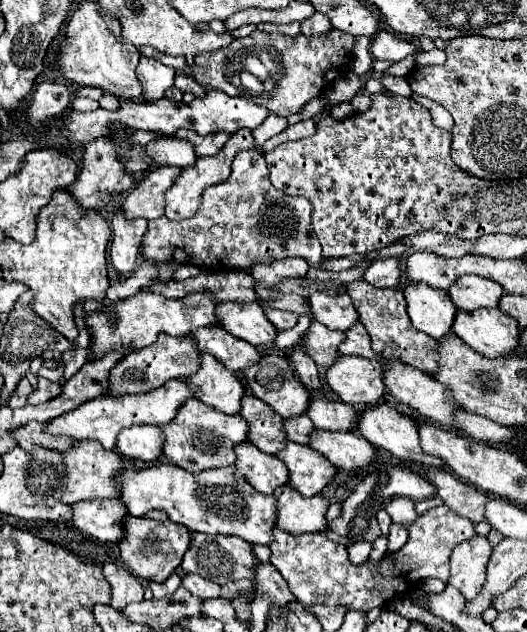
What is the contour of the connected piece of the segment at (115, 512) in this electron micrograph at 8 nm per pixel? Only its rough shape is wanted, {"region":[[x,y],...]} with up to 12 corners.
{"region":[[118,499],[78,501],[74,527],[106,543],[122,539]]}

